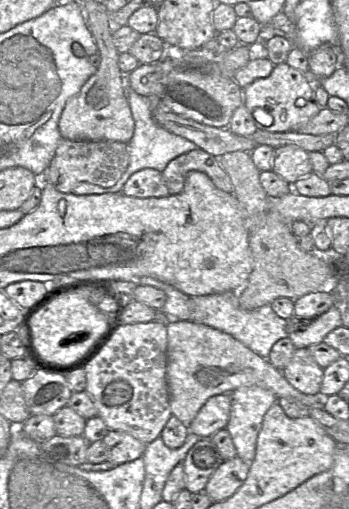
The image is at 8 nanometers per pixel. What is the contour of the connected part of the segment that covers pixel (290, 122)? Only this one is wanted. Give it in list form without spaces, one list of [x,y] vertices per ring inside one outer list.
[[[284,62],[275,65],[268,77],[257,79],[243,89],[243,104],[257,129],[267,132],[297,131],[319,113],[321,107],[316,102],[309,73],[302,73]]]

